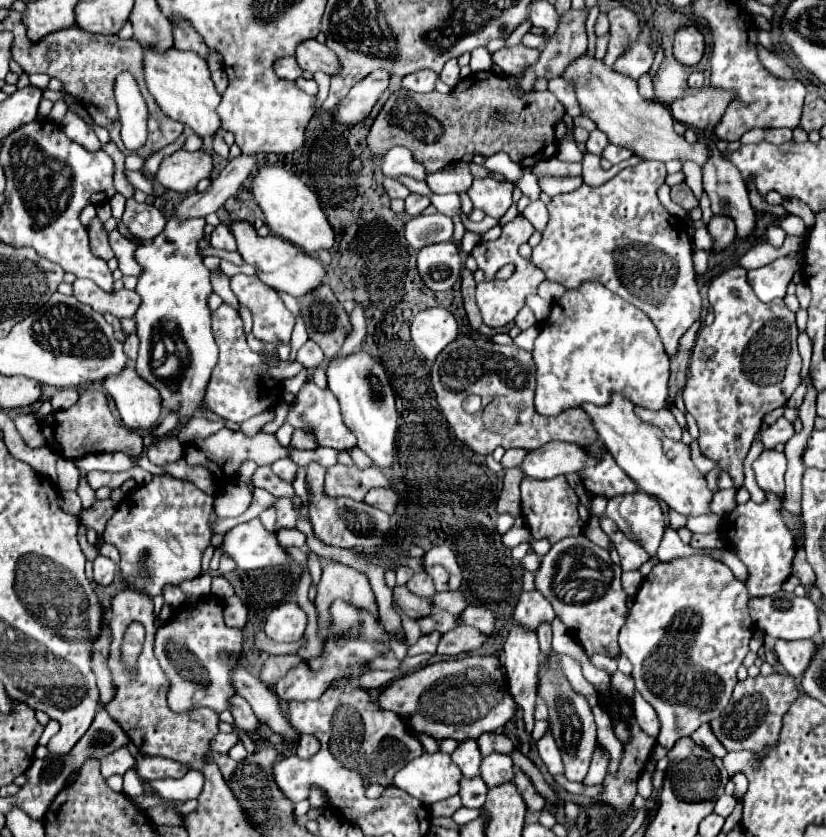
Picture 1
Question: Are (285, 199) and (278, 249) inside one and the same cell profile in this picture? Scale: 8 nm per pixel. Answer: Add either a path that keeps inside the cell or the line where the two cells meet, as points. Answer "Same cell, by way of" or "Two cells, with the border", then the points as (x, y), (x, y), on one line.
Two cells, with the border (272, 234), (288, 240), (292, 244), (296, 244), (297, 247), (302, 248), (308, 254), (316, 255)

